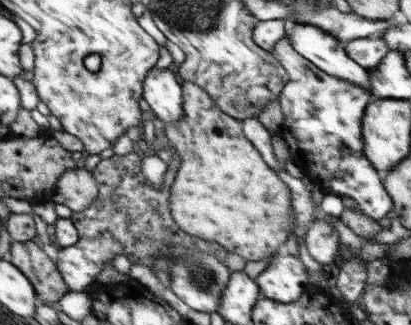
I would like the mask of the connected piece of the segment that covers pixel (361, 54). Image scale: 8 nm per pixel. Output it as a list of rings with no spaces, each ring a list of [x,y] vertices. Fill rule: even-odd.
[[[360,37],[343,42],[348,58],[364,69],[374,68],[389,51],[386,42],[379,37]]]

